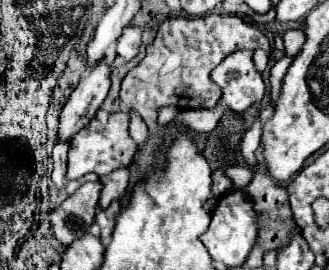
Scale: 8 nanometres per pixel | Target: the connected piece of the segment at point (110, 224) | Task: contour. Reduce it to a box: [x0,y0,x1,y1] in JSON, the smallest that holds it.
[96,200,120,246]

